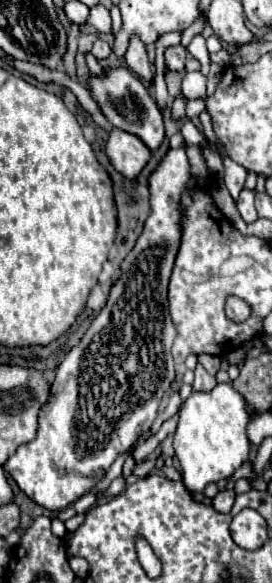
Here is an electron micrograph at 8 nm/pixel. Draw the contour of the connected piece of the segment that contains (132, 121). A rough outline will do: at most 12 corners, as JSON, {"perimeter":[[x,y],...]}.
{"perimeter":[[125,67],[91,77],[91,95],[117,129],[151,151],[165,139],[163,115]]}

